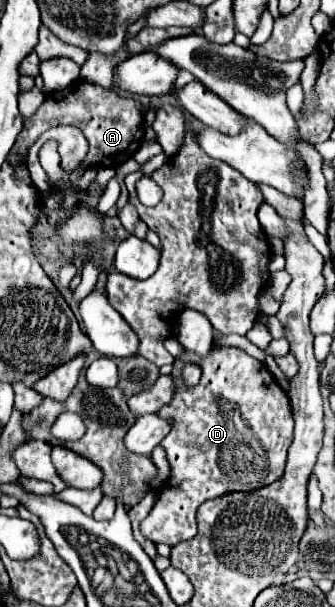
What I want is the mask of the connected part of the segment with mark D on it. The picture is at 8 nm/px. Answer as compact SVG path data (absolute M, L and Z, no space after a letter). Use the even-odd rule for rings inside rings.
M223 346L219 350L211 350L209 356L199 356L195 352L185 350L183 358L175 359L173 365L171 376L177 384L177 394L171 400L171 404L163 406L157 412L167 420L175 420L175 428L171 428L171 432L161 442L171 464L171 476L167 480L167 486L161 488L157 504L141 522L141 534L145 538L149 538L155 544L163 542L167 546L191 540L197 534L195 514L205 500L237 490L259 490L261 486L269 486L271 482L279 480L283 476L287 448L293 442L293 414L289 398L285 390L277 386L277 380L273 378L273 374L269 374L263 362L255 360L241 348ZM187 362L197 364L203 372L197 386L187 386L182 379L182 369Z

